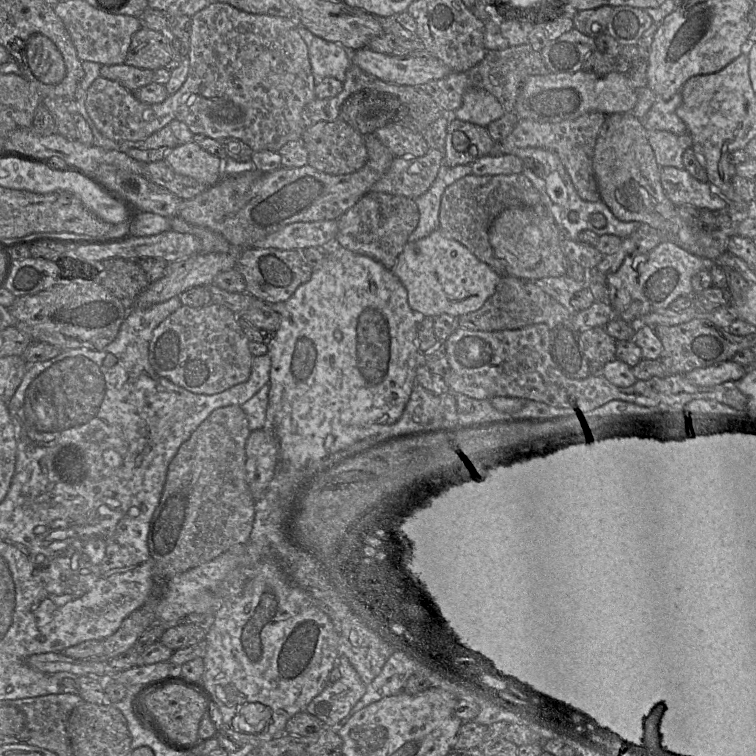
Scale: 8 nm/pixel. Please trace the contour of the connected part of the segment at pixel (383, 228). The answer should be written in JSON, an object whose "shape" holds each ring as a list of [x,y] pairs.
{"shape":[[[369,191],[337,220],[336,241],[339,246],[369,256],[392,270],[418,221],[419,210],[414,198]]]}

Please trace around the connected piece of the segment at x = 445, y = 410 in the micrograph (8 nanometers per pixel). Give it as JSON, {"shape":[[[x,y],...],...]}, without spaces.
{"shape":[[[416,382],[401,417],[381,430],[375,440],[379,443],[390,438],[456,427],[458,417],[454,394],[448,390],[435,395]]]}

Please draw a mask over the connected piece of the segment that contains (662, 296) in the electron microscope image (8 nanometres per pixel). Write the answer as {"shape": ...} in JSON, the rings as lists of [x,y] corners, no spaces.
{"shape":[[[664,241],[648,252],[638,249],[626,256],[617,271],[607,276],[607,301],[615,316],[631,324],[647,313],[668,308],[680,296],[692,296],[692,277],[709,269],[711,262],[691,254],[671,241]]]}

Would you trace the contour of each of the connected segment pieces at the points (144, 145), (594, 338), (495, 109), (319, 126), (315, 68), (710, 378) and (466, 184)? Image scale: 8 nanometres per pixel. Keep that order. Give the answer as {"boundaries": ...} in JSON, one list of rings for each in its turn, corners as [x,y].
{"boundaries":[[[[166,125],[144,140],[119,142],[118,150],[139,162],[148,163],[162,160],[177,145],[177,138]]],[[[602,326],[589,328],[579,333],[581,348],[591,362],[605,364],[616,359],[616,339],[611,337]]],[[[471,88],[465,92],[461,107],[449,116],[487,128],[505,112],[501,103],[491,93]]],[[[339,119],[319,121],[305,127],[300,139],[308,153],[308,165],[327,174],[343,175],[353,173],[361,169],[368,159],[364,136]]],[[[299,25],[299,34],[308,47],[315,84],[325,77],[334,77],[339,81],[345,80],[347,69],[352,64],[350,51],[340,44],[324,40]]],[[[733,360],[723,361],[704,368],[696,368],[685,373],[685,377],[698,386],[710,387],[726,381],[738,381],[748,369]]],[[[522,172],[484,176],[470,174],[455,181],[443,192],[439,228],[466,246],[499,275],[506,275],[504,262],[496,257],[489,242],[489,228],[498,215],[507,208],[535,206],[540,203],[540,192]]]]}

